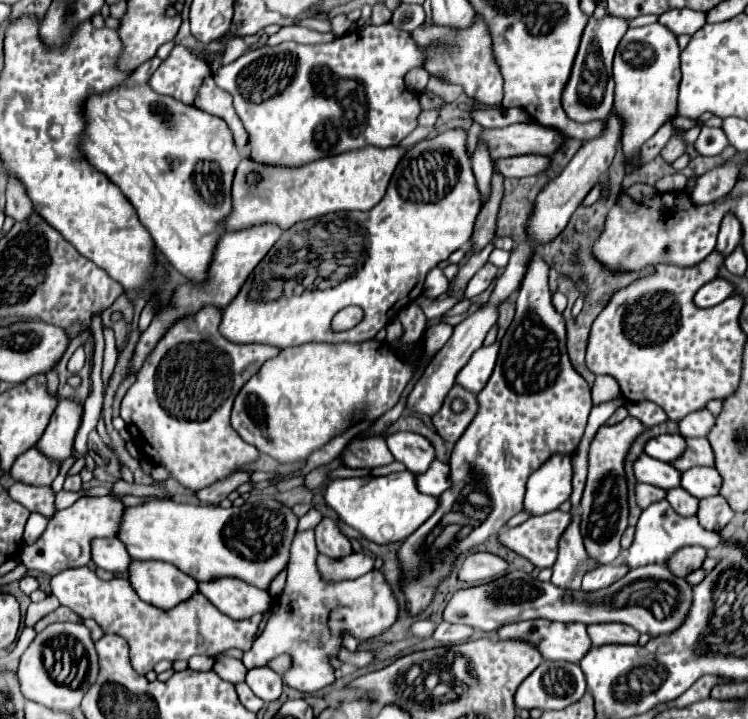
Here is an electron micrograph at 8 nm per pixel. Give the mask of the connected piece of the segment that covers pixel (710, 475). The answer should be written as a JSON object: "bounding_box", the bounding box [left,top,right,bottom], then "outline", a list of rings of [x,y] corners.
{"bounding_box":[682,468,720,498],"outline":[[[690,468],[682,474],[682,488],[696,498],[708,498],[720,494],[720,474],[716,468]]]}

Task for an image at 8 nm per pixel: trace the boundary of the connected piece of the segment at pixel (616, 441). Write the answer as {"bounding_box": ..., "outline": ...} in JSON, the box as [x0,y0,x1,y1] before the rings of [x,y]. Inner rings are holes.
{"bounding_box":[580,416,646,564],"outline":[[[626,416],[614,426],[600,426],[590,444],[588,454],[588,480],[580,502],[580,532],[588,554],[600,564],[610,564],[620,556],[620,538],[628,526],[628,482],[624,462],[632,442],[646,432],[646,426],[634,416]]]}

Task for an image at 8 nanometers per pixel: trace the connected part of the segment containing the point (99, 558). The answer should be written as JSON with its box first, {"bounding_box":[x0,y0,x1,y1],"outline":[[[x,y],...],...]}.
{"bounding_box":[92,540,132,574],"outline":[[[94,540],[92,542],[92,560],[96,566],[100,566],[102,570],[108,570],[112,574],[124,574],[128,572],[128,564],[132,562],[132,558],[128,556],[124,542],[122,540]]]}

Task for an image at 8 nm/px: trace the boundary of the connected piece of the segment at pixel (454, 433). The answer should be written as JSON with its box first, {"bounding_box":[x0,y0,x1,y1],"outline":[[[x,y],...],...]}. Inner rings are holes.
{"bounding_box":[432,386,478,444],"outline":[[[454,386],[454,388],[450,390],[450,394],[446,396],[444,406],[440,408],[440,412],[432,416],[432,424],[434,424],[436,432],[438,432],[446,442],[454,444],[454,442],[464,434],[466,426],[472,422],[476,410],[478,410],[476,396],[470,394],[470,392],[466,392],[466,390],[462,390],[460,386]],[[456,398],[464,400],[464,404],[466,404],[464,412],[452,412],[452,400],[456,400]]]}

